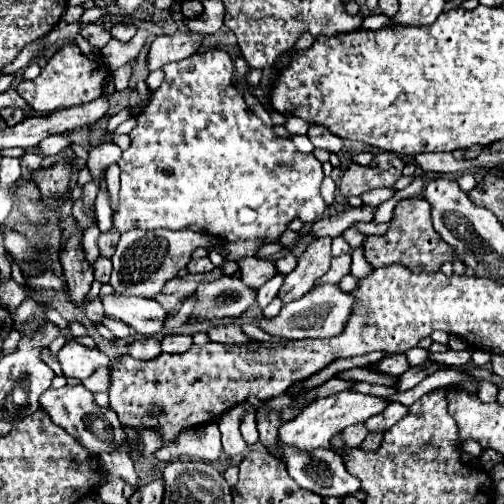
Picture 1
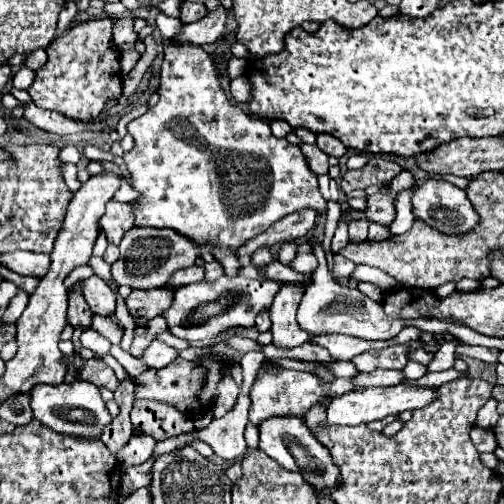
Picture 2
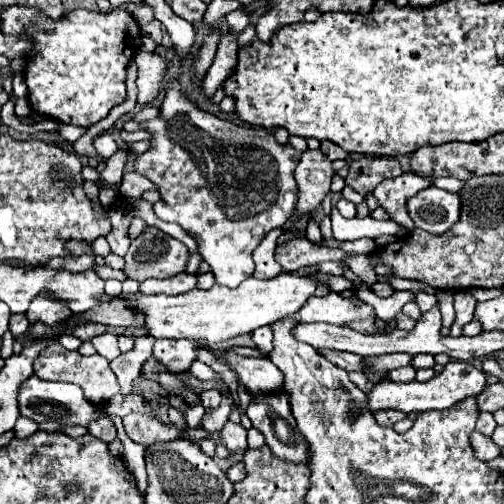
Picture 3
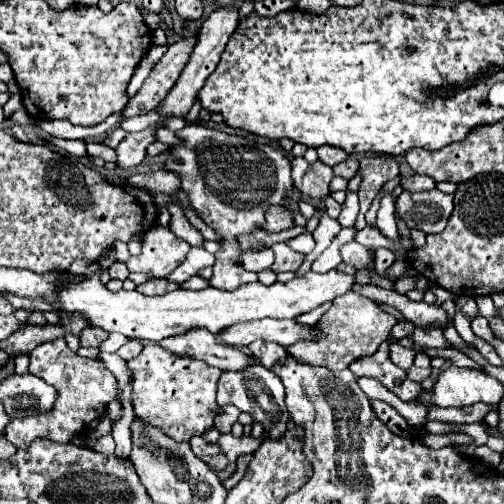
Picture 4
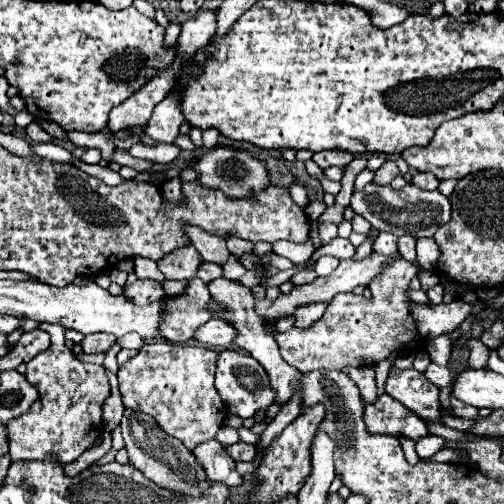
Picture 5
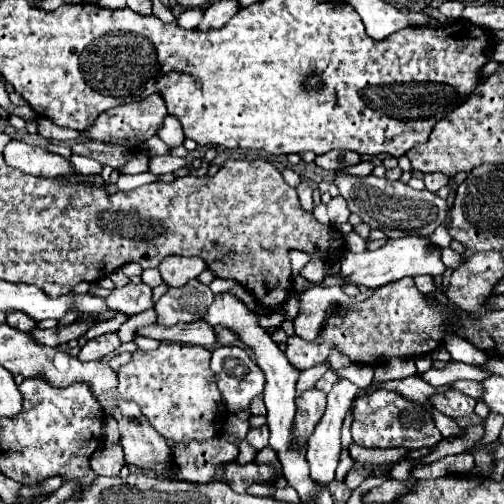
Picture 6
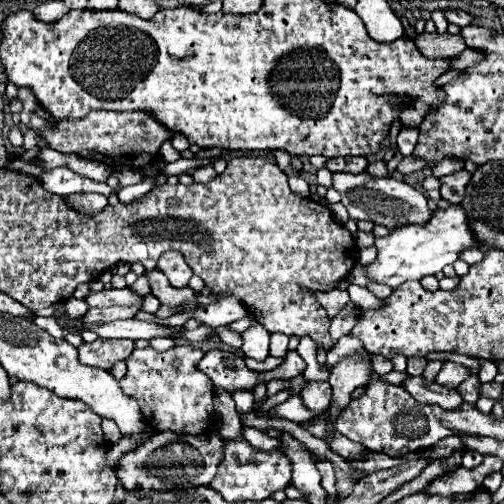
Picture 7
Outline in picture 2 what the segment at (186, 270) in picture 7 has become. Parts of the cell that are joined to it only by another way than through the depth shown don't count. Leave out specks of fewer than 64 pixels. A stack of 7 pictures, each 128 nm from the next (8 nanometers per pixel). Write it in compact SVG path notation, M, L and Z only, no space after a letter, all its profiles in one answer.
M132 228L120 244L120 260L112 264L112 276L118 284L128 284L138 290L150 290L160 288L168 282L168 278L180 270L194 264L200 252L212 252L208 246L196 248L192 240L184 238L182 234L170 230L170 228Z

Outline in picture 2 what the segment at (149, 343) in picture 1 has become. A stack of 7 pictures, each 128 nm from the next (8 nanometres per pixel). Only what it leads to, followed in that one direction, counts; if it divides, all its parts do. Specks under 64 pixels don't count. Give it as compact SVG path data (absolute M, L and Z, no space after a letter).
M154 340L154 342L146 348L146 352L142 354L140 360L142 360L144 364L148 364L150 368L164 368L164 366L172 364L172 360L176 360L176 358L178 358L178 350L176 350L176 348L164 344L164 342L160 342L160 340Z

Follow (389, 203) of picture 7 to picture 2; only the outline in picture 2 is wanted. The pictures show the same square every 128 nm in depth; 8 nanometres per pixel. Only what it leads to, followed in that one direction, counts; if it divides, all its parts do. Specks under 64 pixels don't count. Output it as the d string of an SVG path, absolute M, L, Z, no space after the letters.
M428 178L422 186L416 188L416 192L412 194L412 214L414 214L414 218L426 222L428 226L432 226L444 234L464 234L478 224L476 222L478 214L474 212L470 200L466 198L466 192L456 188L450 182L436 180L436 178Z

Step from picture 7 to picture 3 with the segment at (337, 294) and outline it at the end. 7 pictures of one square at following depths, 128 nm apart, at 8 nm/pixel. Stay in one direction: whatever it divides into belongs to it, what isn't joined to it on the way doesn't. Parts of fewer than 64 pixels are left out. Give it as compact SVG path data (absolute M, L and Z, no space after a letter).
M360 238L354 241L338 242L334 239L322 240L322 246L328 246L328 248L340 248L347 253L360 253L368 254L375 250L376 244L371 238Z

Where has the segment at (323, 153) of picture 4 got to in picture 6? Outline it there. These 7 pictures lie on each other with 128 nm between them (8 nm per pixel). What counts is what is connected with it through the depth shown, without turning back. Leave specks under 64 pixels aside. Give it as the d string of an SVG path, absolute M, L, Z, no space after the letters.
M332 150L328 154L322 154L322 156L316 156L316 164L324 170L340 170L340 168L348 168L352 164L358 164L360 162L360 154L356 152L344 152L344 150Z

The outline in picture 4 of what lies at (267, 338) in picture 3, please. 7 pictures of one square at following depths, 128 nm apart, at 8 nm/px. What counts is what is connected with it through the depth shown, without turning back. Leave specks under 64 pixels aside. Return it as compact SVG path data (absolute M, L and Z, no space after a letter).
M260 339L248 344L252 356L256 360L260 360L260 364L264 364L266 368L274 368L276 364L280 364L280 360L286 360L286 350L284 346L276 344L276 342L266 342Z

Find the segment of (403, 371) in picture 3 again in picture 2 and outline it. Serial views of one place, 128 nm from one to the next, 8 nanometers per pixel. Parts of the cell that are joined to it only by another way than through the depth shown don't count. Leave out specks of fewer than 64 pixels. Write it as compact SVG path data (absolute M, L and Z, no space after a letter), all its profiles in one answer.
M374 370L370 374L356 376L356 382L362 386L394 386L404 382L406 376L402 370Z

